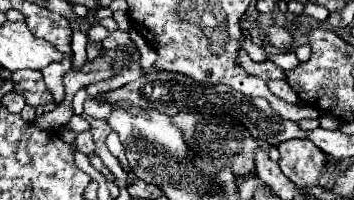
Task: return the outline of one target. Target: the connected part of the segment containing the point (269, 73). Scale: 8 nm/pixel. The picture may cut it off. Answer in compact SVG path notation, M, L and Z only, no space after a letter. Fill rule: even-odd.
M241 50L241 66L253 74L253 76L259 76L259 78L265 78L265 80L285 80L285 72L283 68L279 68L277 64L273 64L271 60L263 62L263 64L257 64L253 62L245 50Z

